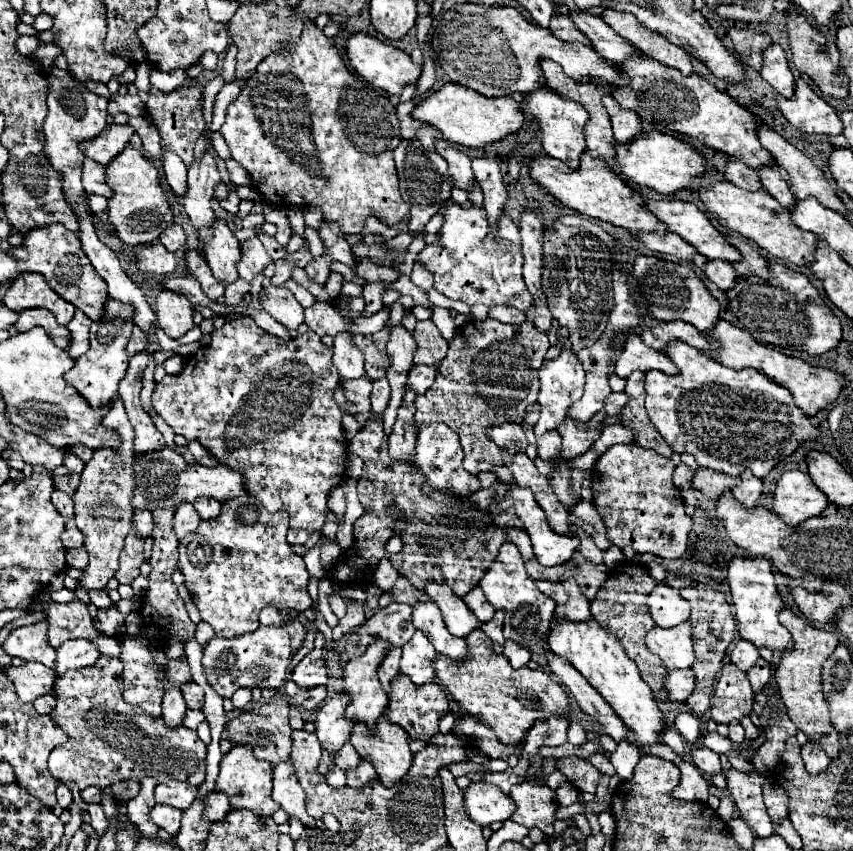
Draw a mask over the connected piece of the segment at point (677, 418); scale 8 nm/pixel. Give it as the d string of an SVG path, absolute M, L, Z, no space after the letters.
M669 341L665 355L677 365L679 373L645 373L645 409L671 449L691 453L699 467L733 477L751 469L755 477L765 477L801 441L819 435L811 419L793 403L791 393L763 373L755 369L735 371L683 341Z

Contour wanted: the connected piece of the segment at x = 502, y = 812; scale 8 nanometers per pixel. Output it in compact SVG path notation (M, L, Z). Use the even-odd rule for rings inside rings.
M471 781L471 785L463 789L463 799L469 819L481 827L487 827L495 821L507 821L515 811L511 797L485 781Z

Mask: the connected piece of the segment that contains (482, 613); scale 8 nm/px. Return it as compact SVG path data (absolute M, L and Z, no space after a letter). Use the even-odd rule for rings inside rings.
M479 585L473 587L473 589L463 597L463 601L469 605L471 613L473 613L481 623L483 623L483 621L489 621L489 619L495 615L493 605L485 599L485 593L481 591Z

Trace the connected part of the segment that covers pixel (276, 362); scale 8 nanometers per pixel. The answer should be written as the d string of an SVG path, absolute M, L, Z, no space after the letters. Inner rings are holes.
M239 317L231 323L225 323L221 329L213 331L211 343L207 347L201 347L195 355L187 357L185 367L179 375L167 375L153 391L153 407L155 411L167 421L167 425L173 427L175 433L183 435L187 441L195 439L199 441L205 449L211 451L213 457L217 457L217 461L221 465L227 465L229 469L235 469L237 473L243 473L243 485L247 485L247 493L253 495L255 499L259 499L269 511L289 511L291 517L291 529L287 533L287 543L289 545L303 545L315 531L321 531L329 509L327 509L327 497L329 491L337 485L343 483L345 479L345 467L347 467L347 439L343 435L341 429L341 409L335 405L333 401L333 391L339 385L339 373L335 369L335 365L331 363L331 347L323 345L321 337L315 335L313 331L307 331L295 339L291 339L289 343L281 341L279 337L263 331L251 317Z

